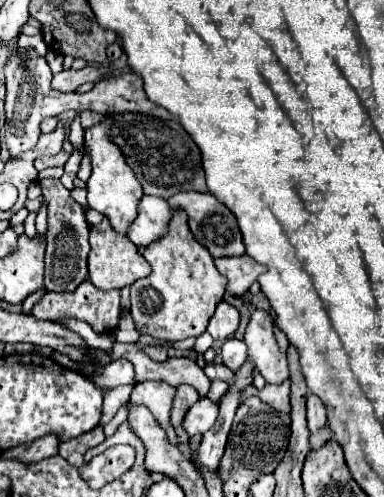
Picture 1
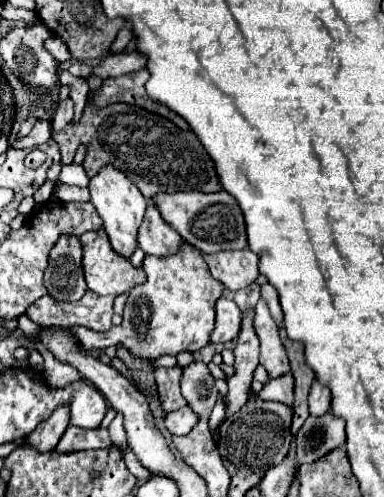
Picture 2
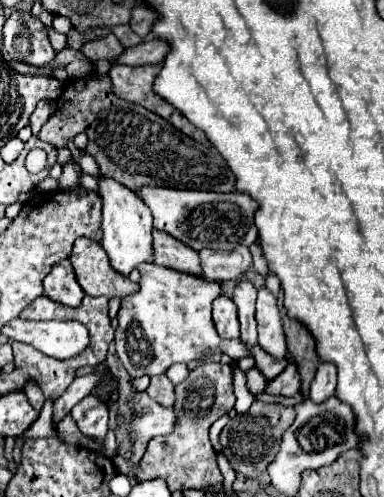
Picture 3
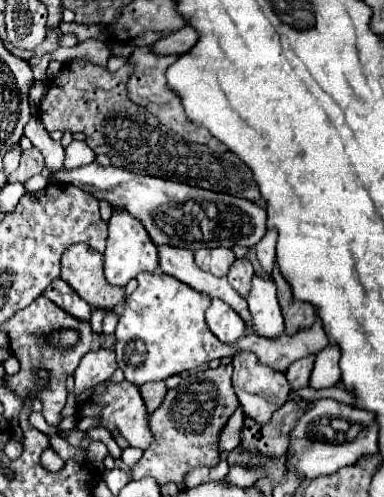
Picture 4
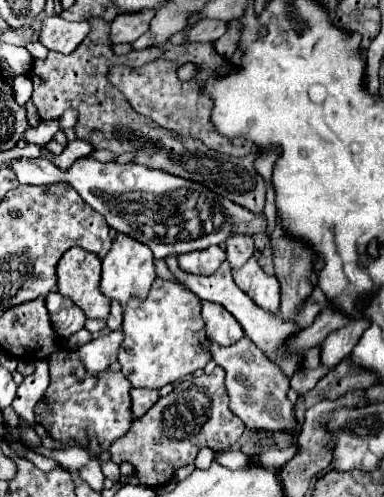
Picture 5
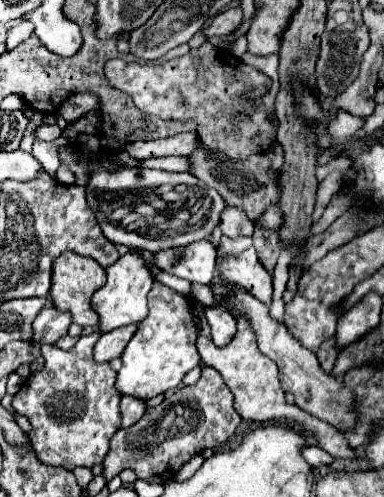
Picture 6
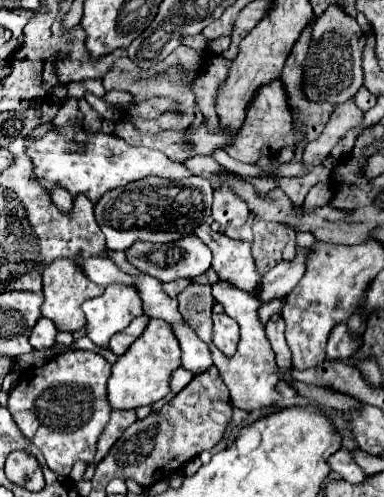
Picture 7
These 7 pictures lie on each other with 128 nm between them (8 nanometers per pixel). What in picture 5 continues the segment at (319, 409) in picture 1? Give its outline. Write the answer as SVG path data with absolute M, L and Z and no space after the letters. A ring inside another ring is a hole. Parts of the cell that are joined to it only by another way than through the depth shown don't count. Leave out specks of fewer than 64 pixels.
M350 320L344 328L332 332L332 336L328 336L328 340L324 340L324 344L322 344L320 362L326 368L338 366L340 360L344 360L352 352L352 348L360 340L364 328L368 328L366 322L354 322L354 320Z

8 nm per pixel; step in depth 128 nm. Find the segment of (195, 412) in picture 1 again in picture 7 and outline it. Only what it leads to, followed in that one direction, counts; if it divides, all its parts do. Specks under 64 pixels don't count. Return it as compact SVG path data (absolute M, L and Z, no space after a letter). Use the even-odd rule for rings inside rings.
M72 350L54 356L44 366L24 370L18 386L10 392L8 410L14 422L40 448L48 468L56 474L68 476L76 462L94 462L100 432L112 412L106 392L110 372L112 366L104 356L90 350Z

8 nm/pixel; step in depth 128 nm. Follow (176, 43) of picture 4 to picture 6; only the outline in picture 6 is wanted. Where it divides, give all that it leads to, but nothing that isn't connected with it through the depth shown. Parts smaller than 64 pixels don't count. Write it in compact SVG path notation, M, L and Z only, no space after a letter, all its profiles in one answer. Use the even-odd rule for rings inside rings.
M236 6L236 8L228 8L224 12L220 12L210 24L204 26L204 36L210 40L210 38L216 38L216 36L226 36L230 34L232 30L236 30L242 22L242 8Z

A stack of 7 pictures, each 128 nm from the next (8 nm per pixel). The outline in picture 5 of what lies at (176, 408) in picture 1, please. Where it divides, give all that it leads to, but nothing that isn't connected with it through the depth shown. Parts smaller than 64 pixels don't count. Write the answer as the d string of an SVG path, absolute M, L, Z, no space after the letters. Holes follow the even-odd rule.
M132 388L132 412L136 418L146 414L156 400L160 398L158 390L148 390L148 388Z

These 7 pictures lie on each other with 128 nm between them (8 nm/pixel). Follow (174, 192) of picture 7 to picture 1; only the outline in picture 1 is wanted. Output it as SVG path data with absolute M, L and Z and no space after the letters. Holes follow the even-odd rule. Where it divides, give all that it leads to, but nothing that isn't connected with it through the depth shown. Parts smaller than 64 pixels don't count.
M184 191L180 192L180 196L172 196L168 198L170 208L182 208L188 214L188 224L190 230L194 234L194 238L214 256L214 258L226 258L226 256L242 256L244 254L244 244L242 244L242 236L236 224L236 218L232 216L232 212L228 208L224 208L224 204L220 204L210 192Z

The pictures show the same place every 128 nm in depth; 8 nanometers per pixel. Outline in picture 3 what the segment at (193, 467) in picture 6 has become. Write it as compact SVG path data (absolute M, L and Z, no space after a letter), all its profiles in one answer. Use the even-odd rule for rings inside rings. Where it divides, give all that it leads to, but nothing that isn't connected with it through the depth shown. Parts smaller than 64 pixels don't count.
M232 360L230 362L230 368L232 368L232 378L234 378L234 394L236 394L236 404L234 404L234 410L236 412L246 412L250 408L250 404L254 402L252 394L248 392L246 388L246 372L240 370L240 366Z

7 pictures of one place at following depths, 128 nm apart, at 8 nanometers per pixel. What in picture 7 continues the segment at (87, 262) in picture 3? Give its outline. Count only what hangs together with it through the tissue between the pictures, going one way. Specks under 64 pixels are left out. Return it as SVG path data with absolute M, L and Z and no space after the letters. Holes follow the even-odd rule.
M58 258L44 270L44 298L46 300L42 304L42 316L46 316L54 324L58 324L58 330L76 332L76 330L86 326L82 302L88 298L100 296L102 292L104 292L104 286L94 284L76 262L68 260L68 258Z

